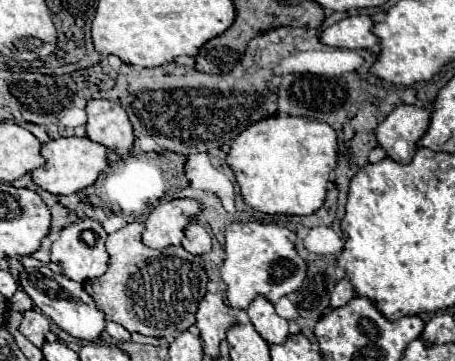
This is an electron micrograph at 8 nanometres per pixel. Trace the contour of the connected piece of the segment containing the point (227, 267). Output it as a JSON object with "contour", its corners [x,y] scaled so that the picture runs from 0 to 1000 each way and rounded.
{"contour":[[[516,612],[495,640],[495,723],[486,734],[486,767],[499,789],[499,839],[525,856],[543,856],[556,823],[582,817],[596,839],[604,839],[613,823],[635,817],[653,806],[666,789],[666,773],[675,762],[675,729],[666,712],[657,712],[648,673],[648,645],[631,629],[618,629],[609,618],[574,618],[574,612]]]}

